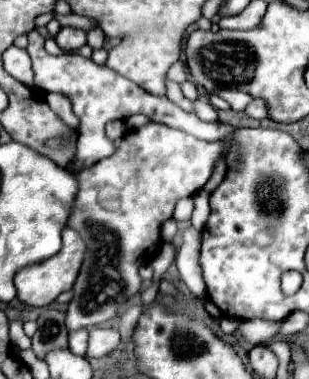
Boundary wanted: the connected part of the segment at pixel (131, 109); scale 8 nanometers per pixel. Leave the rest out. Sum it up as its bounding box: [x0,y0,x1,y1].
[28,31,234,171]

